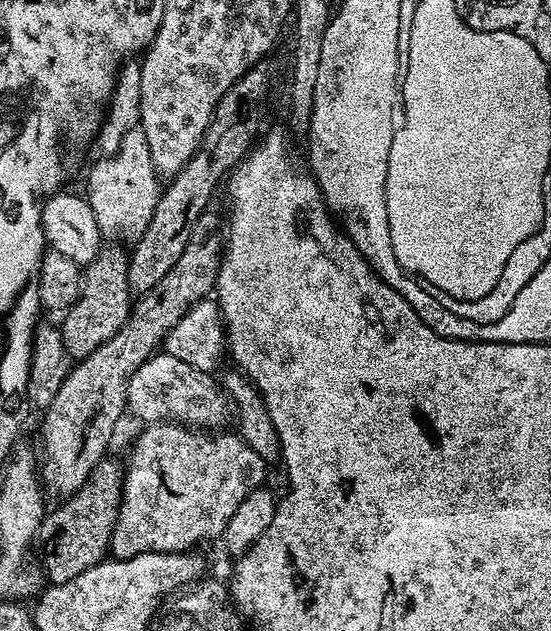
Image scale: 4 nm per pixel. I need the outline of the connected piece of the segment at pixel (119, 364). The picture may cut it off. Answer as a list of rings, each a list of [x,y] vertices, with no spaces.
[[[214,211],[202,213],[196,221],[189,243],[185,243],[185,251],[181,251],[181,259],[173,263],[173,271],[161,279],[148,293],[142,294],[134,302],[127,322],[104,345],[97,347],[93,355],[82,358],[78,363],[70,366],[67,377],[61,383],[57,395],[47,406],[43,417],[43,461],[41,457],[41,480],[48,494],[58,499],[66,499],[81,488],[89,479],[89,471],[97,467],[97,463],[104,460],[107,444],[119,425],[119,420],[128,412],[127,381],[131,373],[137,371],[143,363],[157,353],[166,342],[167,332],[175,326],[199,301],[204,300],[214,290],[215,280],[219,277],[219,268],[223,265],[224,238],[221,233],[221,217]]]

